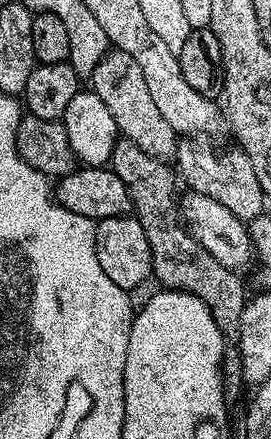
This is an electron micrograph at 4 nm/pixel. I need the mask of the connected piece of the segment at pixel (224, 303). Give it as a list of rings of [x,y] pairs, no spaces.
[[[119,138],[108,167],[116,174],[116,178],[120,178],[120,182],[124,182],[133,215],[138,217],[140,226],[144,226],[144,235],[150,247],[153,279],[158,279],[163,289],[187,292],[208,306],[212,322],[216,322],[226,343],[222,355],[222,383],[226,385],[227,397],[234,398],[244,388],[240,362],[240,314],[246,305],[248,293],[238,277],[241,275],[235,269],[225,268],[216,262],[216,258],[212,258],[212,254],[208,254],[208,250],[196,242],[186,227],[180,211],[180,192],[174,189],[175,173],[167,161],[152,158],[132,141]]]

